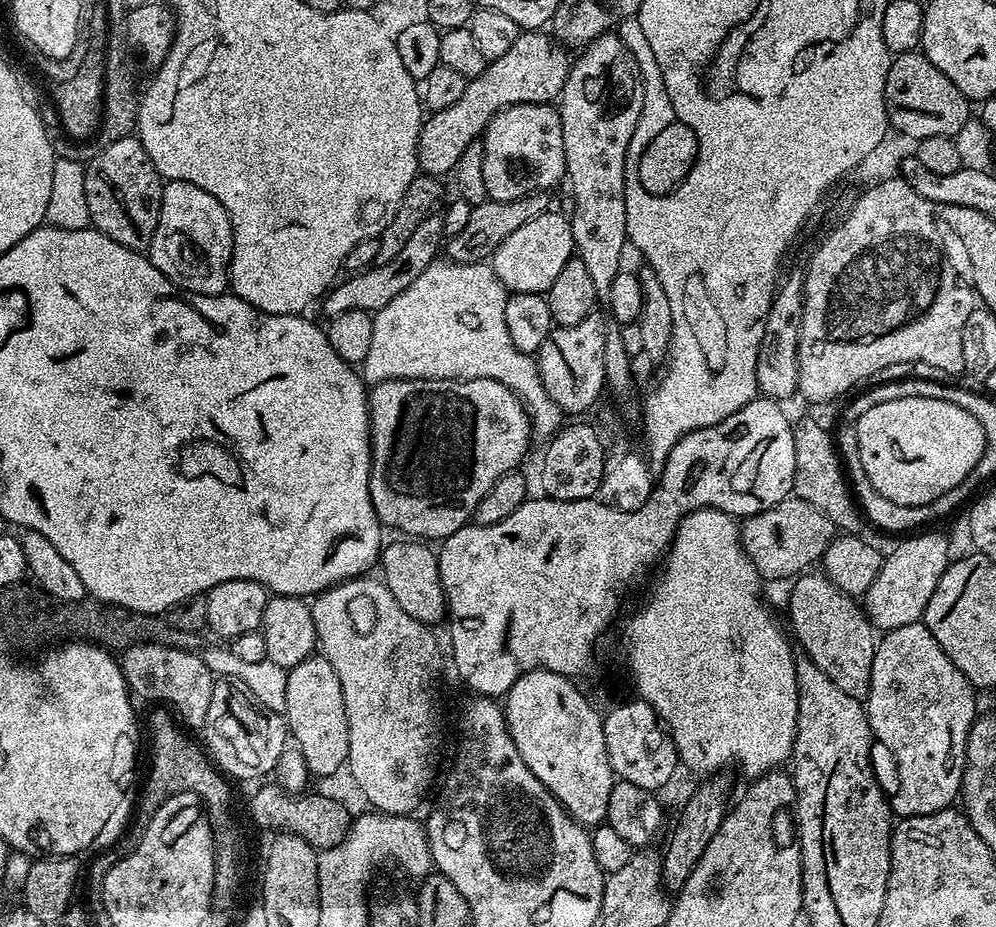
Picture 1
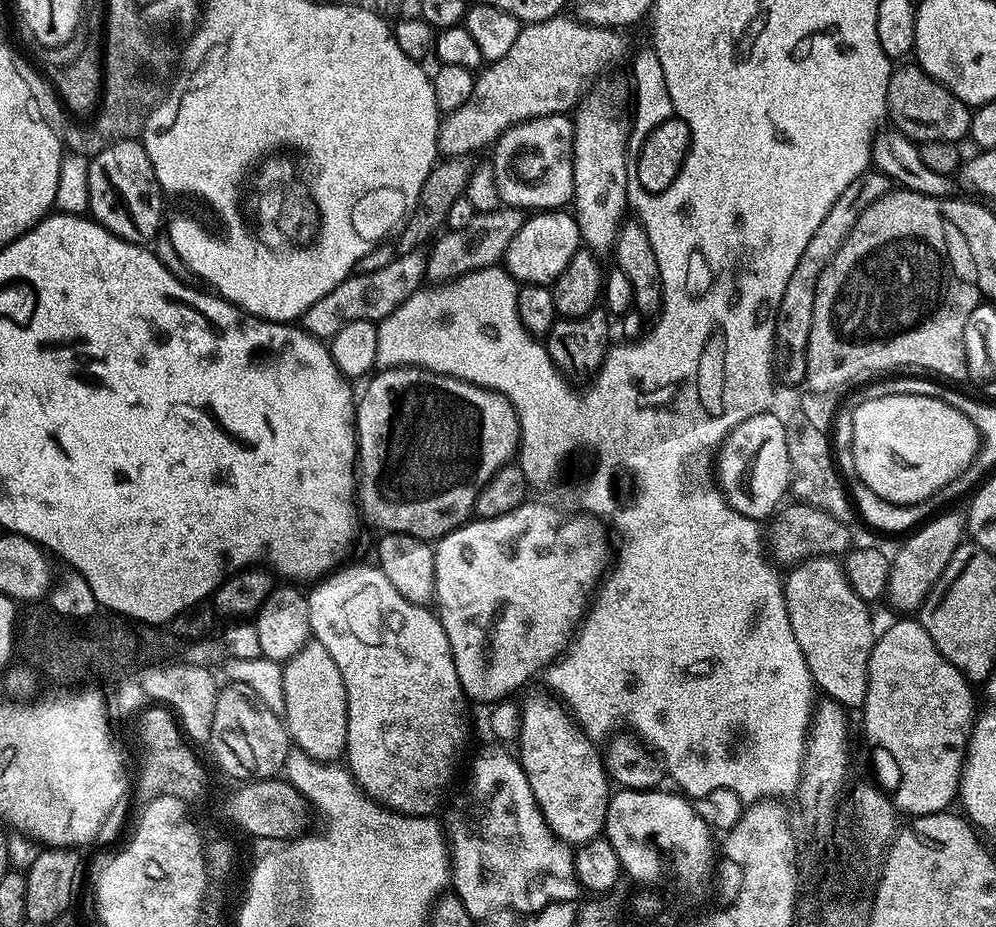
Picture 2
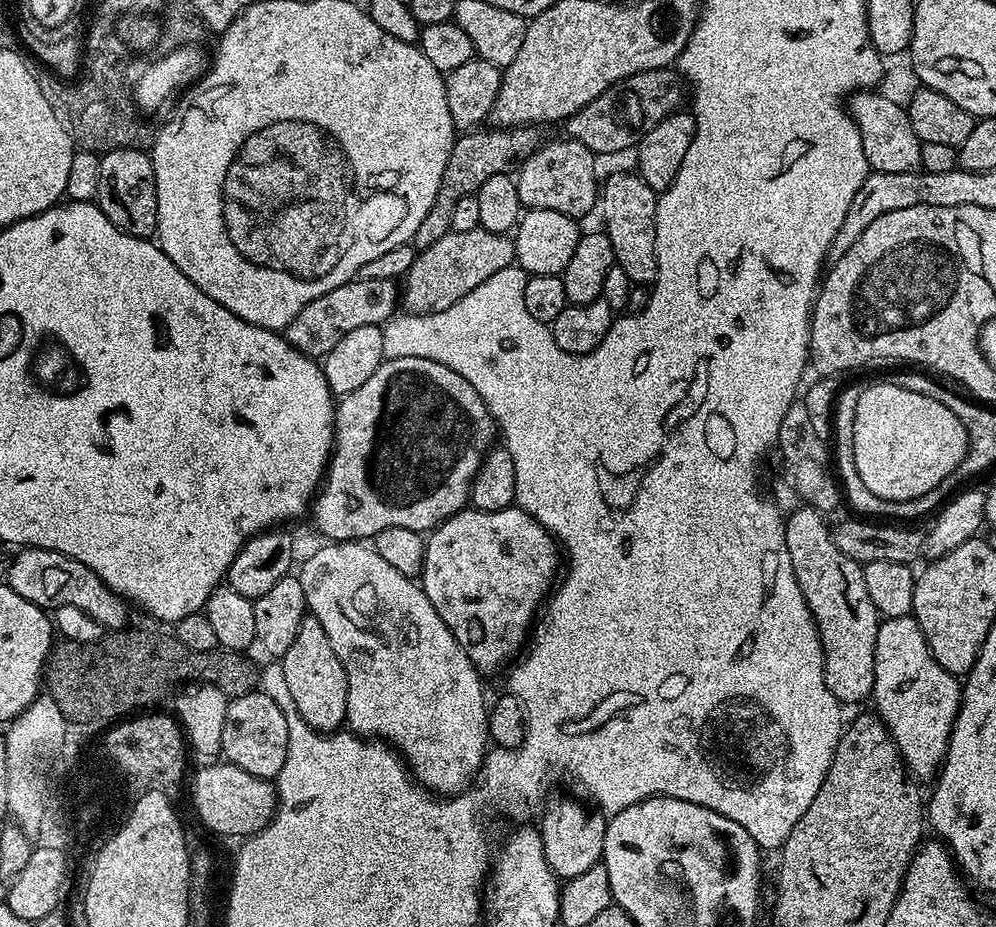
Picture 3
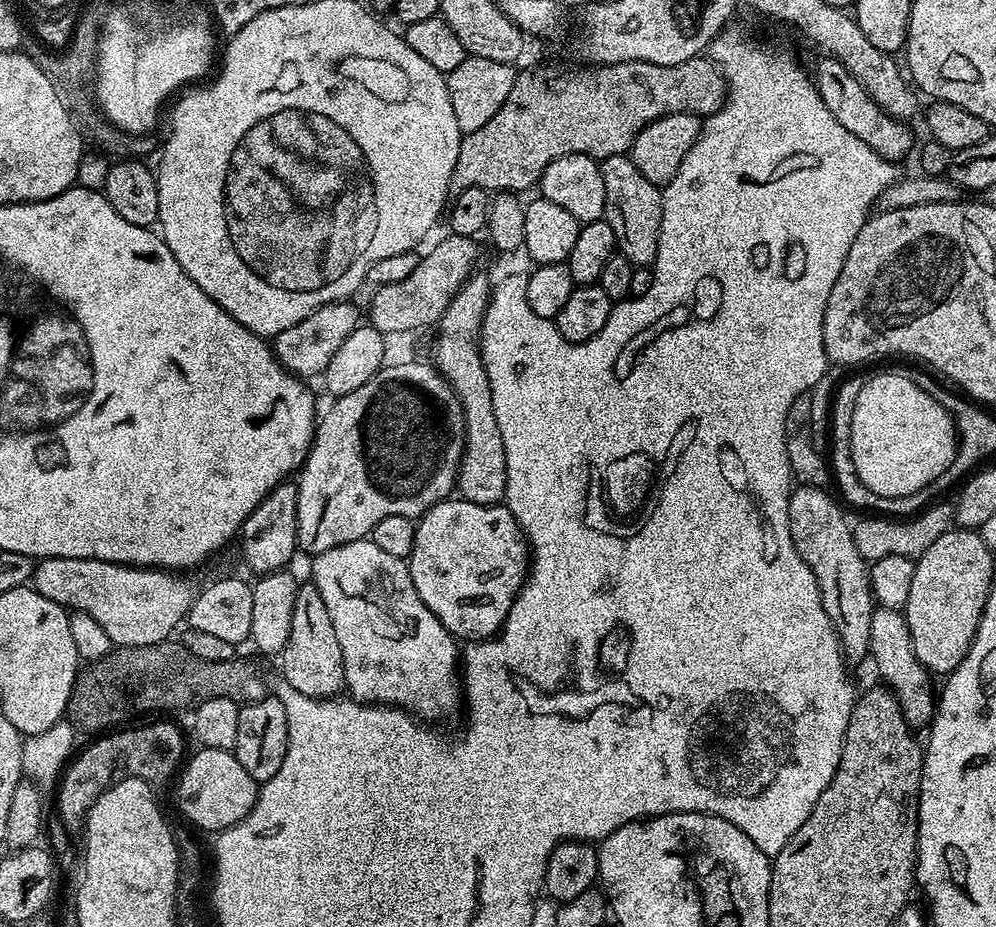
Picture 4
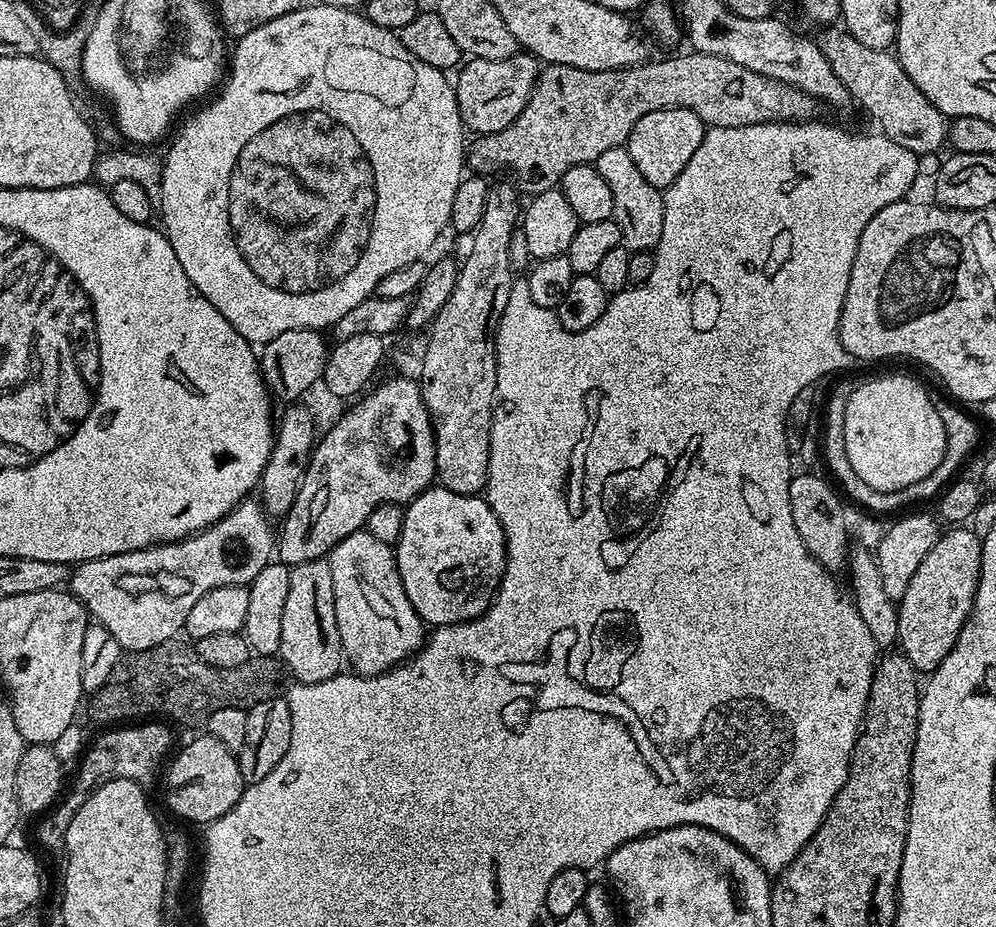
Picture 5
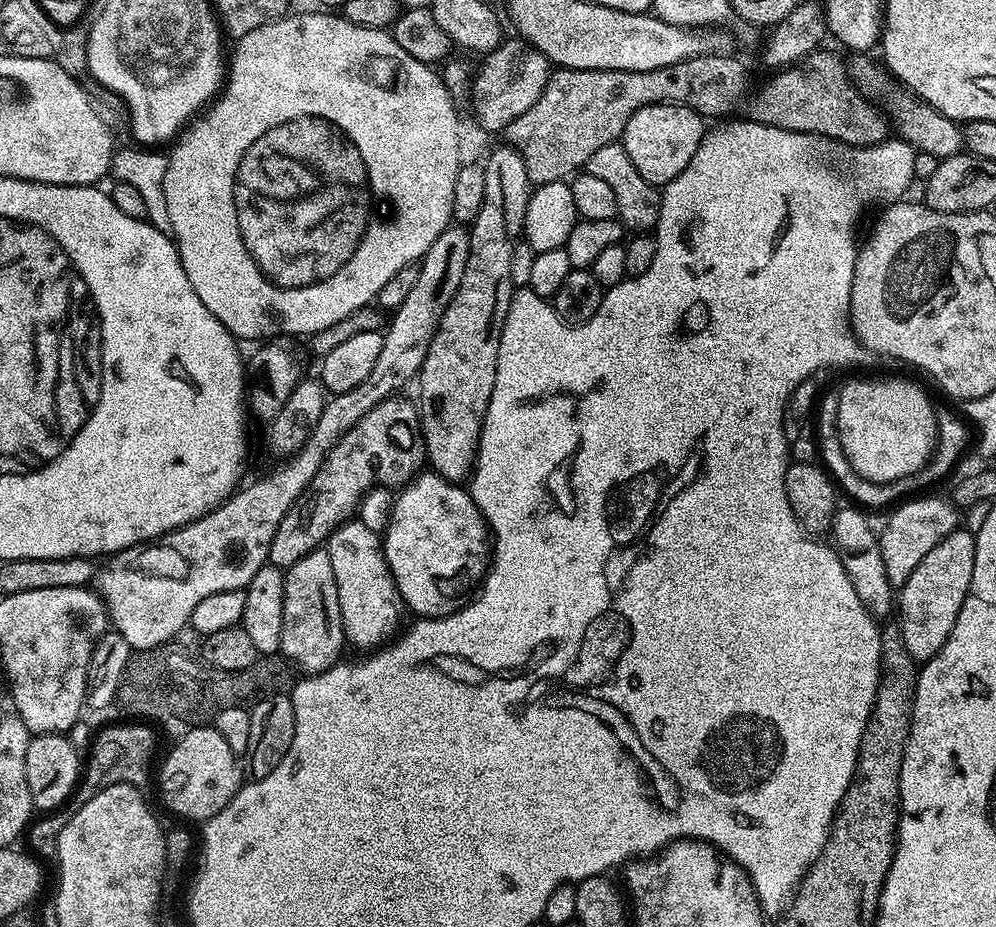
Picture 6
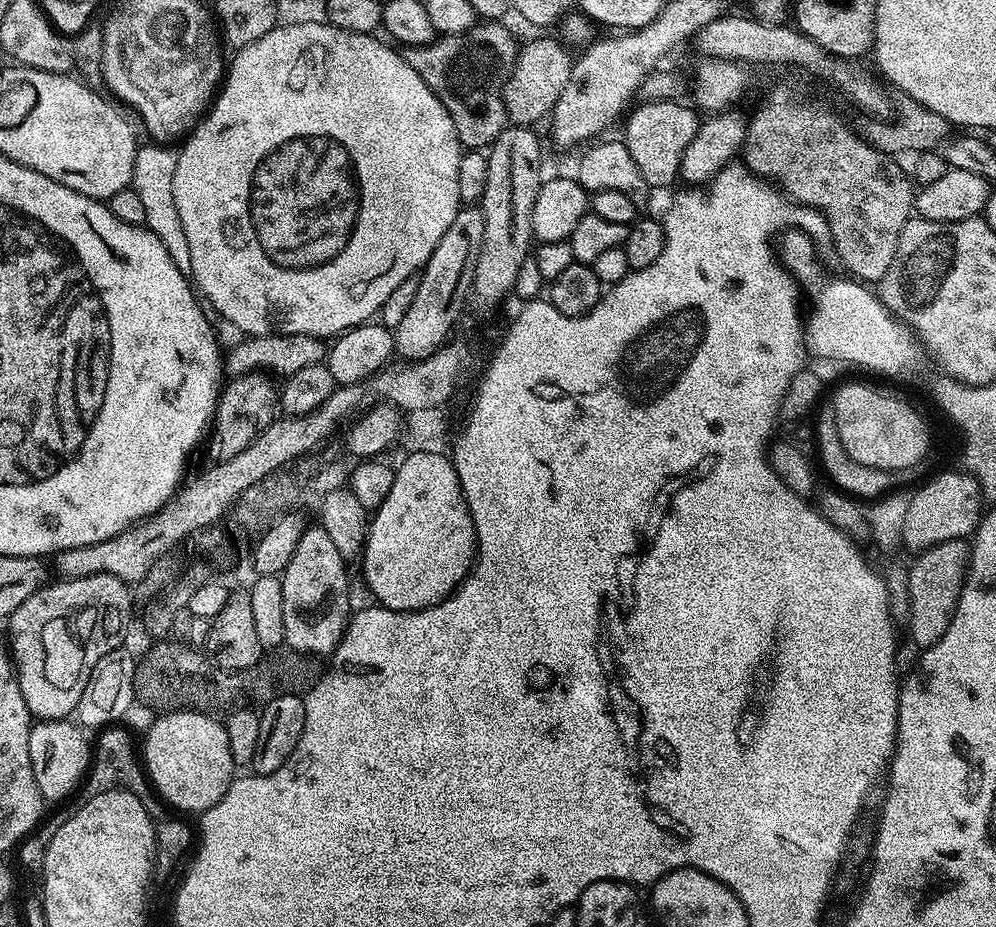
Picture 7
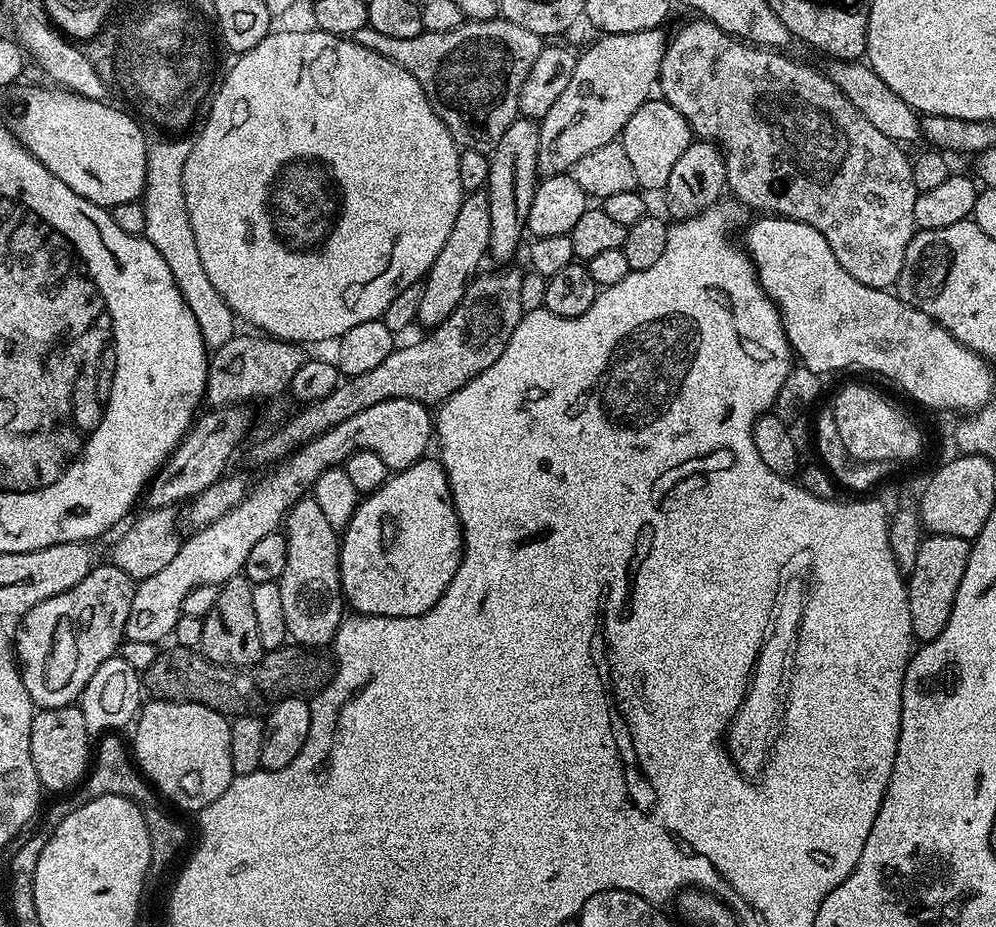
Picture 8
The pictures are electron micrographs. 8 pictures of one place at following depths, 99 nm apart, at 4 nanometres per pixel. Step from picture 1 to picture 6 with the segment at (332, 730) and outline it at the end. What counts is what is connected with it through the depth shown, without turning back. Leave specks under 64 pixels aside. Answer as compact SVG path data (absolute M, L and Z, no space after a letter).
M317 550L298 558L284 573L280 652L285 660L297 669L300 667L301 673L319 674L338 663L343 648L346 648L346 637L334 566L327 550Z

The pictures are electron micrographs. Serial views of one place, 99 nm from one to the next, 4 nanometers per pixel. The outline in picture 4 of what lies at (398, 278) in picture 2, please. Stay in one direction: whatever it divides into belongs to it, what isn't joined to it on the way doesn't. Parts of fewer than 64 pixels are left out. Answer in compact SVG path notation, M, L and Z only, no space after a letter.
M335 300L318 306L318 310L314 310L306 318L302 318L302 322L294 322L294 326L290 326L290 330L282 330L282 334L278 334L271 341L270 347L275 352L276 359L287 372L301 378L319 377L326 370L326 366L330 366L330 358L334 358L338 346L342 346L342 342L346 342L346 338L350 338L350 334L354 334L354 330L361 320L361 309L359 312L352 302Z

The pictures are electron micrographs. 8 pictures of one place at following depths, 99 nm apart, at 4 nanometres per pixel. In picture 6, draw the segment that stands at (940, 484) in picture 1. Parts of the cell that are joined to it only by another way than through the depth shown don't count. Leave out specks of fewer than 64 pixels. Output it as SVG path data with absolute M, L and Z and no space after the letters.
M852 380L844 389L838 392L838 414L836 415L836 433L840 436L840 445L854 470L862 474L870 482L894 482L895 480L907 480L910 474L922 470L922 466L932 456L932 450L936 446L936 414L937 409L932 408L928 396L916 384L908 380Z

